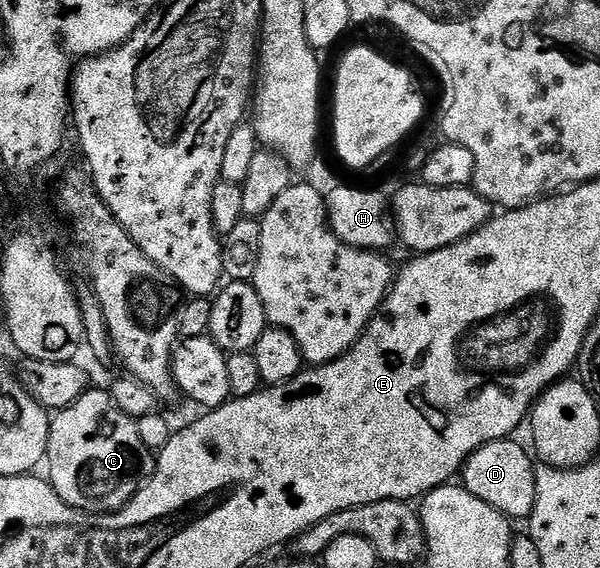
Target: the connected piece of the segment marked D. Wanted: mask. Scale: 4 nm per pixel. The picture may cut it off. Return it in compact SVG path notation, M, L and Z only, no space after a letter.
M516 439L495 441L478 447L478 451L471 453L464 461L462 470L464 489L470 491L470 495L478 495L478 499L482 499L482 503L490 503L490 507L494 507L509 519L531 517L536 498L538 465L533 454L527 448L525 449L516 442Z

